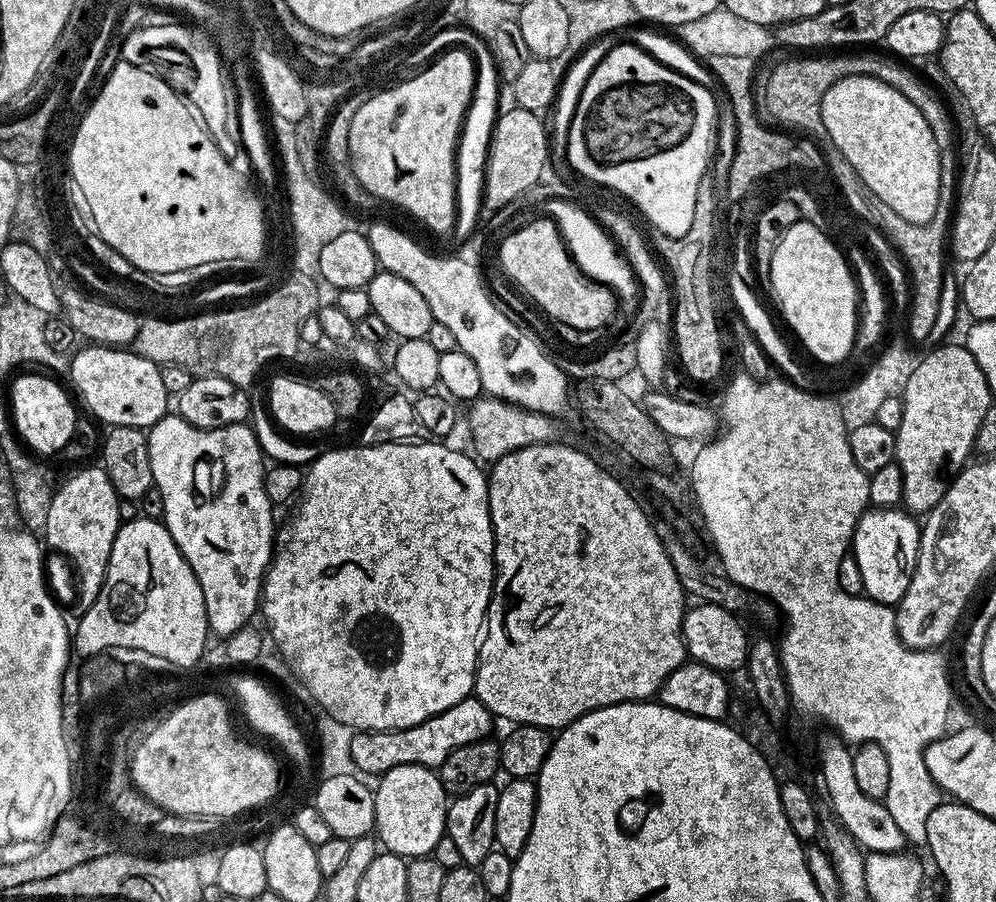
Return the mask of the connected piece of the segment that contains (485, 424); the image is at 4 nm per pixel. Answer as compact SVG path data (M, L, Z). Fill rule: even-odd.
M495 395L471 401L468 412L468 432L472 435L472 448L475 459L480 462L494 462L514 450L539 444L555 444L561 439L560 424L544 412L531 412L528 408L519 408L508 400L495 400Z

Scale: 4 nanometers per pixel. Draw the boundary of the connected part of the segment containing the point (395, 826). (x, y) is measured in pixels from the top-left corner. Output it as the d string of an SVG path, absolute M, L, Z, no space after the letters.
M417 764L394 766L385 772L375 785L376 811L375 835L387 851L396 856L413 858L432 856L434 846L446 834L450 797L444 791L439 775L433 769Z

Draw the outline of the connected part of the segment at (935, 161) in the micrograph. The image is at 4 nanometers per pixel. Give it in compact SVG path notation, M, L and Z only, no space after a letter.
M842 78L834 82L834 86L830 86L822 98L822 122L834 146L838 146L846 162L854 166L858 178L862 178L862 182L870 186L870 190L874 190L874 194L878 194L878 198L882 198L882 202L886 202L894 214L915 224L925 224L936 217L940 201L940 150L934 142L930 122L922 118L922 110L918 110L918 106L914 106L906 94L894 90L894 86L886 86L886 82L878 78Z

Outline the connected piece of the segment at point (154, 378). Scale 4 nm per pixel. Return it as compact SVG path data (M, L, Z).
M120 346L82 348L71 357L71 387L80 391L85 406L106 424L105 426L116 425L147 430L162 417L169 415L170 389L162 386L160 365L142 358L134 350L125 350Z

